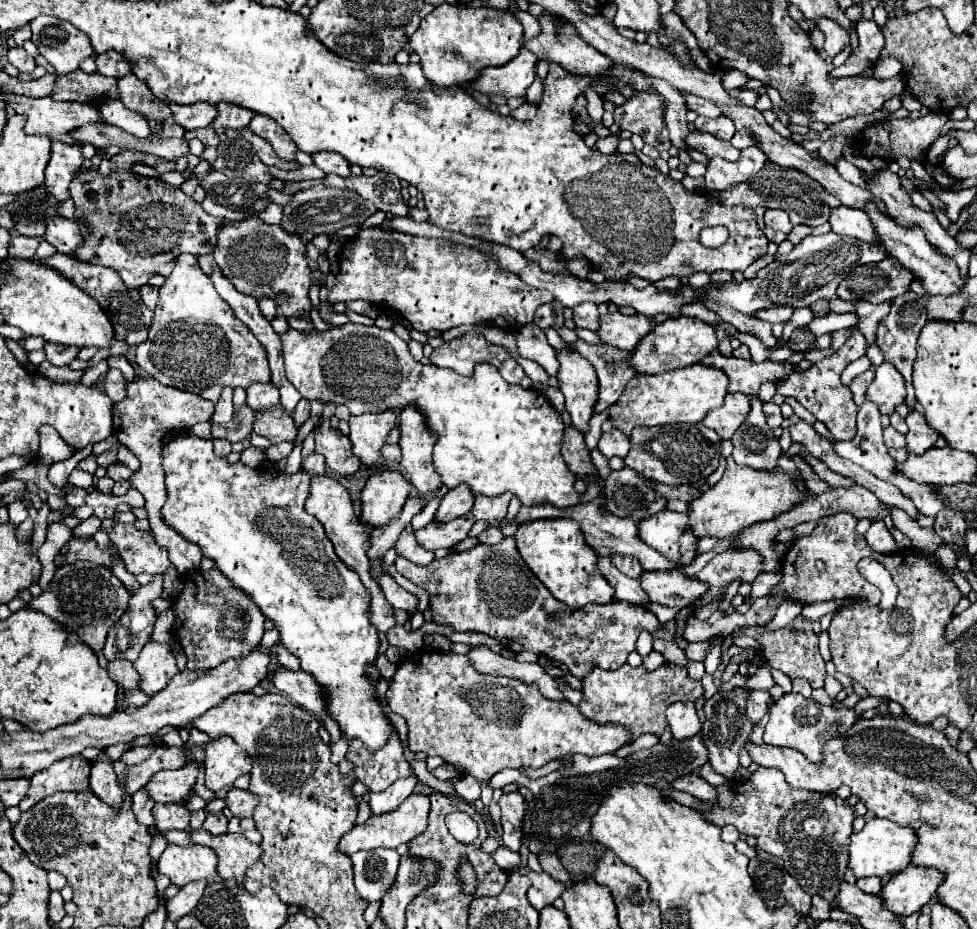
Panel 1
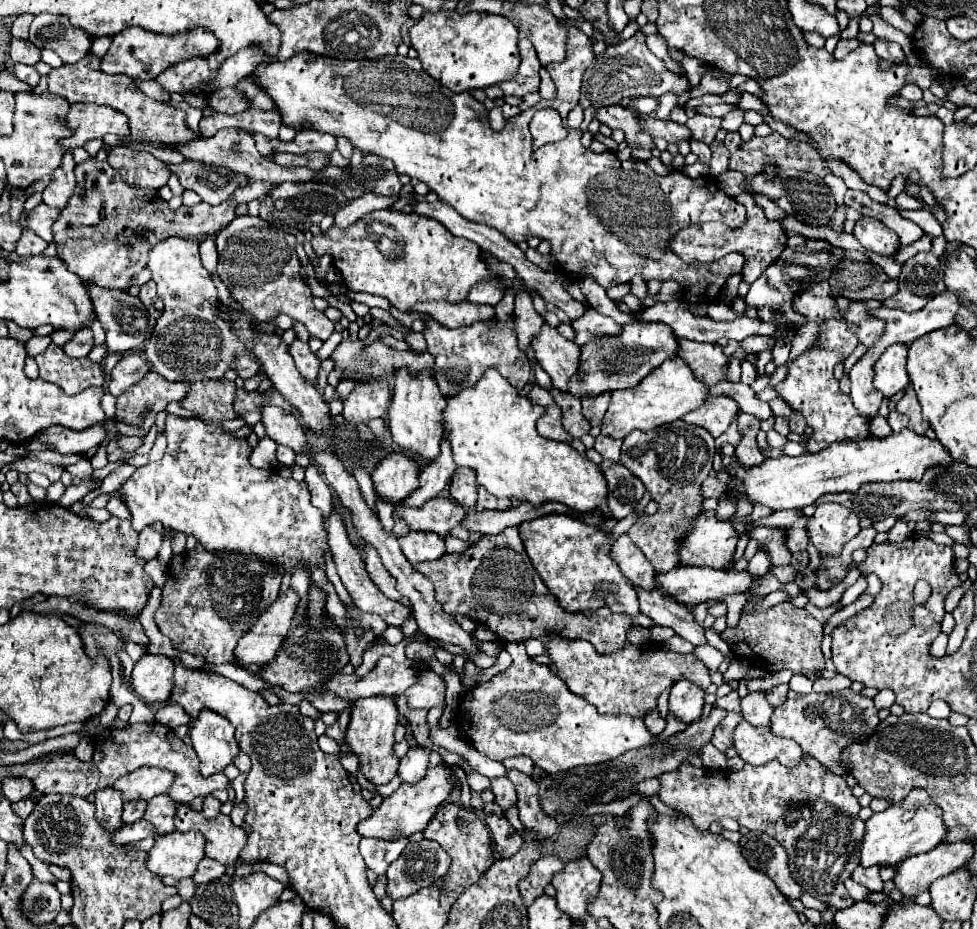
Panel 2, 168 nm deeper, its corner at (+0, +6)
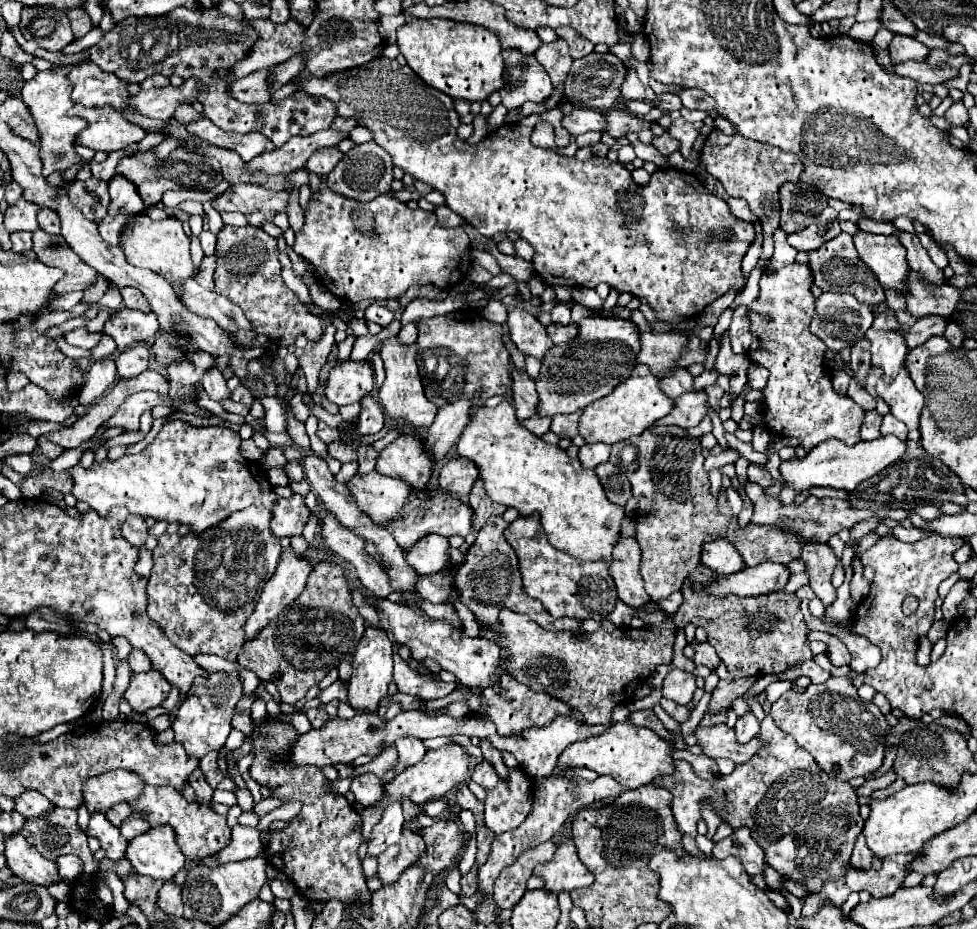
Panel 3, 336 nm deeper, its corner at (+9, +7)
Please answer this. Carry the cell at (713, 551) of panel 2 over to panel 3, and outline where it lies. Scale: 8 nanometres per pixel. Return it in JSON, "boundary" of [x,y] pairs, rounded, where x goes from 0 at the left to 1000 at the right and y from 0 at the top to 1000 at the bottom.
{"boundary":[[[740,579],[720,588],[718,605],[722,605],[722,609],[726,609],[736,618],[752,618],[763,611],[758,596],[750,588],[746,588],[746,583],[742,583]]]}

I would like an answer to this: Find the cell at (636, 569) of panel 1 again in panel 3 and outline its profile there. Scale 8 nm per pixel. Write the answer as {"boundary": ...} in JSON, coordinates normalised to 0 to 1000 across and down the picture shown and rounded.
{"boundary":[[[636,579],[632,586],[632,601],[623,609],[623,618],[629,624],[632,642],[646,654],[656,654],[664,648],[664,642],[658,633],[658,622],[654,618],[656,592],[650,579]]]}

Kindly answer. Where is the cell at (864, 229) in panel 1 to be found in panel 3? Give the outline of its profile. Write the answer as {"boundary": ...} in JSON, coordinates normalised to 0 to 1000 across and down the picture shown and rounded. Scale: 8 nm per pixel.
{"boundary":[[[877,248],[873,254],[879,278],[896,293],[904,312],[914,310],[920,316],[928,319],[930,310],[926,306],[930,295],[930,282],[926,278],[928,269],[918,254],[902,254]]]}

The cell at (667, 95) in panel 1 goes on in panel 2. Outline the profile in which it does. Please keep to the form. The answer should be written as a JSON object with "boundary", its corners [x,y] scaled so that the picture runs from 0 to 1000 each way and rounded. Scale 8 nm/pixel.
{"boundary":[[[678,102],[678,104],[673,104],[671,126],[682,130],[682,128],[686,128],[688,119],[690,119],[690,117],[694,117],[694,115],[698,115],[698,113],[694,111],[694,102]]]}

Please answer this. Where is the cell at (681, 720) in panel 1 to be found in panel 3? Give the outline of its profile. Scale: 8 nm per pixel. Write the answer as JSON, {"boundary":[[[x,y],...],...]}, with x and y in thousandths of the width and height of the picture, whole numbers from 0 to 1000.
{"boundary":[[[689,719],[679,732],[679,749],[693,758],[705,758],[709,745],[711,745],[711,728],[707,723]]]}

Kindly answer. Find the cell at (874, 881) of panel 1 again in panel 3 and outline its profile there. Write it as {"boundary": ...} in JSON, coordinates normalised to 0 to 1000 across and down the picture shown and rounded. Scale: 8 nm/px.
{"boundary":[[[881,898],[875,906],[875,913],[873,913],[873,921],[871,921],[871,930],[873,934],[892,934],[892,926],[894,926],[894,917],[889,915],[887,906],[885,906],[885,900]]]}

